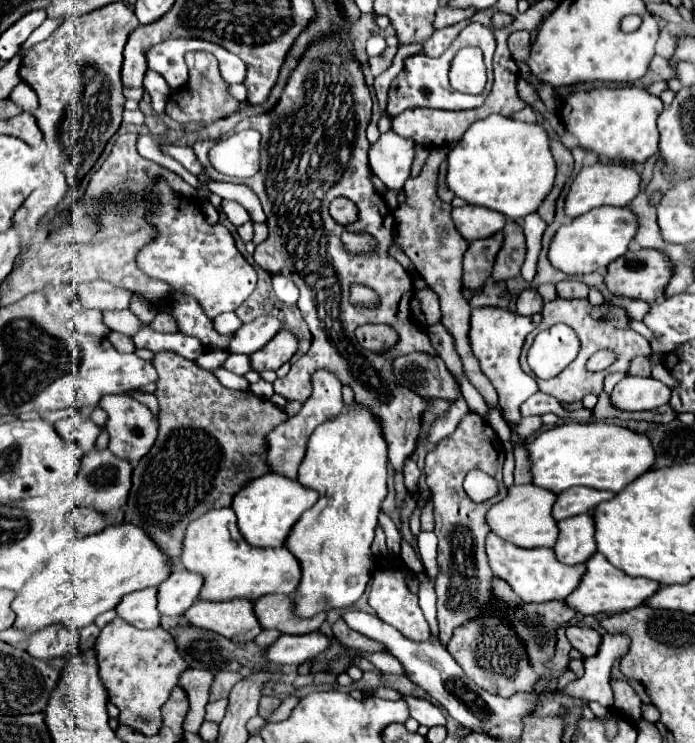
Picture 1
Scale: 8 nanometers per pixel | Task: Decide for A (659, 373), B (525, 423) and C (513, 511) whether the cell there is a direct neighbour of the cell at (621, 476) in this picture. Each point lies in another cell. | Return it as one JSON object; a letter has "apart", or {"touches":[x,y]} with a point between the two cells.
{"A":"apart","B":{"touches":[534,434]},"C":{"touches":[544,488]}}

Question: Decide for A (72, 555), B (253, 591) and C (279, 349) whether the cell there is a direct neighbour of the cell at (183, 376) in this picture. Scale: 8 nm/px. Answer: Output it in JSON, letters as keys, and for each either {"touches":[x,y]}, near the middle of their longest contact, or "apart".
{"A":{"touches":[152,540]},"B":{"touches":[190,523]},"C":"apart"}

